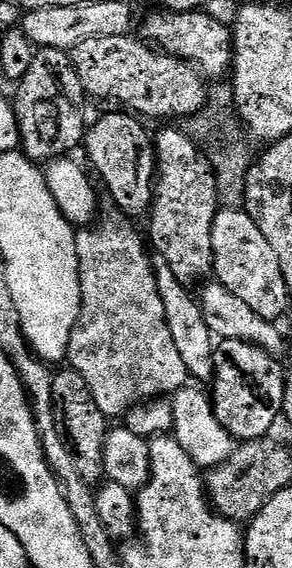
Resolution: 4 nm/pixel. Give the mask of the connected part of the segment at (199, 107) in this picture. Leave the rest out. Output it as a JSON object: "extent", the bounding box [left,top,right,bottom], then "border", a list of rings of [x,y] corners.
{"extent":[69,36,209,119],"border":[[[97,36],[81,41],[69,51],[73,67],[79,73],[80,83],[84,85],[86,94],[90,98],[93,96],[101,99],[117,99],[127,105],[126,108],[130,112],[151,119],[167,117],[184,119],[202,111],[209,100],[209,89],[205,87],[206,80],[201,72],[192,63],[153,48],[142,38],[134,37],[136,36]]]}

